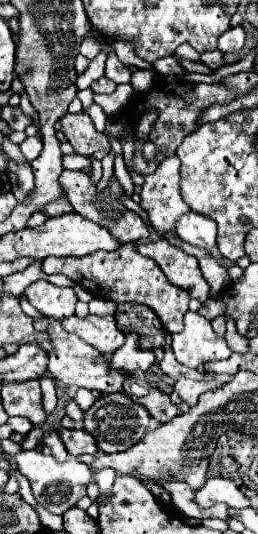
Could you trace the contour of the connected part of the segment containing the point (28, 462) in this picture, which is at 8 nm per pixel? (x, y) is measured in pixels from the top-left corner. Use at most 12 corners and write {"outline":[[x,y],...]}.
{"outline":[[40,450],[16,456],[38,504],[64,514],[86,494],[90,468]]}

